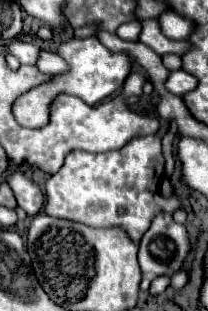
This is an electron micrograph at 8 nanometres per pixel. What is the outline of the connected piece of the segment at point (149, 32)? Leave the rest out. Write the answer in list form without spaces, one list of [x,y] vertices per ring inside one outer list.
[[[142,19],[140,23],[142,23],[142,31],[139,41],[154,49],[158,55],[166,55],[166,53],[184,55],[192,47],[188,41],[172,41],[172,39],[168,39],[160,29],[158,19]]]

